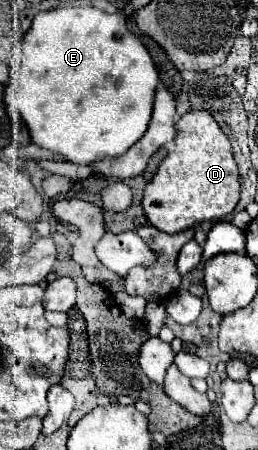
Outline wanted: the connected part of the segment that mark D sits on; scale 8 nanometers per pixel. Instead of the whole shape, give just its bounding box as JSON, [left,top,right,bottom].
[141,112,239,234]

